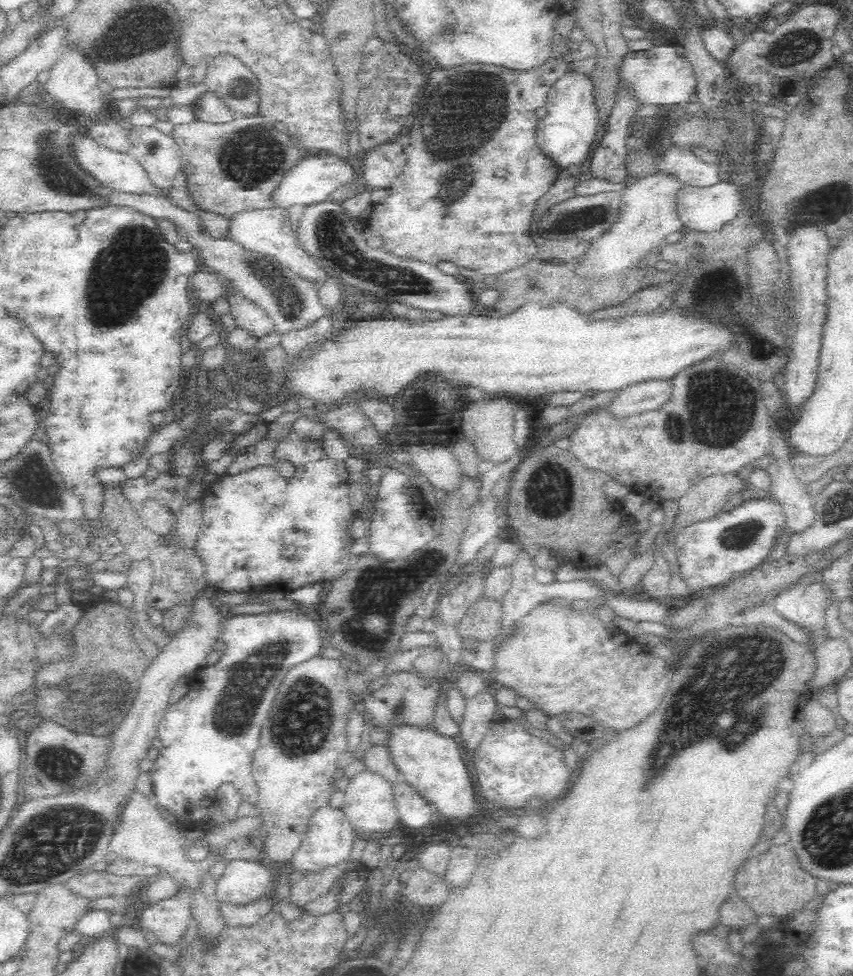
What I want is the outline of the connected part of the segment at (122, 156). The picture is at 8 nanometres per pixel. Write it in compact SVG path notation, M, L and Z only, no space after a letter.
M87 135L77 139L77 146L82 167L86 167L86 171L96 175L106 186L134 194L165 194L154 186L150 175L127 152L109 150Z

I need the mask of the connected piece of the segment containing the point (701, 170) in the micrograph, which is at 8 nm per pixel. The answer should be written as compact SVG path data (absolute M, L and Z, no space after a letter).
M676 146L666 151L659 170L678 175L687 185L700 188L714 186L722 180L716 165L703 162L690 149L680 151Z

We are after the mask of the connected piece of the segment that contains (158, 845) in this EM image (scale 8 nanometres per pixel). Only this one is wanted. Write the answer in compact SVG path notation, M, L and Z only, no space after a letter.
M134 795L133 799L125 808L125 817L121 818L121 824L117 826L117 832L113 834L111 842L111 852L120 854L124 858L132 858L138 862L144 862L148 866L158 866L164 868L164 872L170 872L169 876L174 876L173 879L180 884L187 882L189 886L196 886L200 870L204 866L212 865L212 860L191 861L187 856L187 851L180 847L180 838L176 826L172 828L164 818L158 816L156 805L148 802L146 797L142 795Z

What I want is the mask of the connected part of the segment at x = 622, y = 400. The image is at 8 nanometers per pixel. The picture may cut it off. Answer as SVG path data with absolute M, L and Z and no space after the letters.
M650 380L622 388L609 405L617 416L645 414L651 410L658 410L673 394L673 380Z

